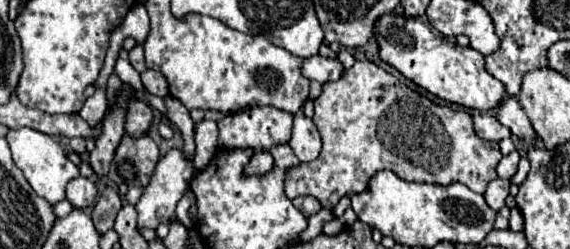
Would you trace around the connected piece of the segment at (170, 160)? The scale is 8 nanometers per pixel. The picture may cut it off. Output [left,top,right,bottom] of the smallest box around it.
[136,149,194,229]

